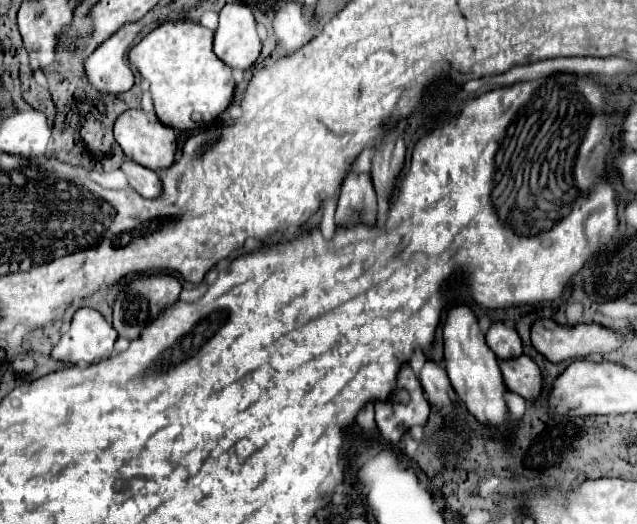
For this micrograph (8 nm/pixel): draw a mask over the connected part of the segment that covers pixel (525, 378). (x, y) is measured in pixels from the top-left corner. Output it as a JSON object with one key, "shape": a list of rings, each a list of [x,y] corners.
{"shape":[[[519,355],[515,359],[499,359],[505,387],[525,399],[535,399],[541,393],[541,371],[531,357]]]}

